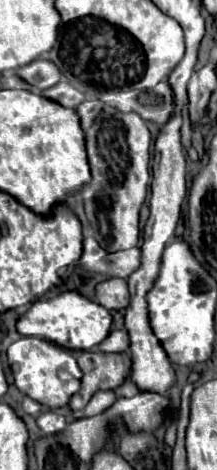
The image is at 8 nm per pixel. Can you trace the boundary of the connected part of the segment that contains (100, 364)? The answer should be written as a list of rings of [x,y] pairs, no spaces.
[[[81,351],[77,357],[79,369],[83,371],[81,389],[71,397],[69,409],[85,409],[91,395],[101,389],[115,389],[131,377],[129,353],[103,353],[103,351]]]

